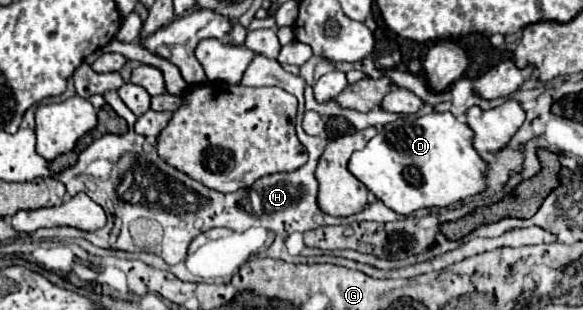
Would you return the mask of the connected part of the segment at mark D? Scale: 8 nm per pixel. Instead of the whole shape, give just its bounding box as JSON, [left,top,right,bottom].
[347,112,487,214]

